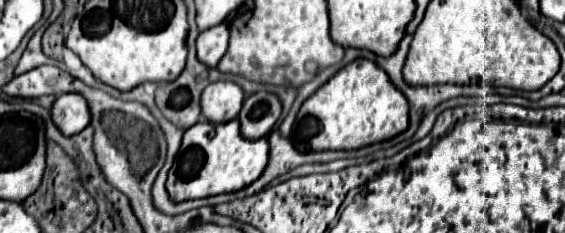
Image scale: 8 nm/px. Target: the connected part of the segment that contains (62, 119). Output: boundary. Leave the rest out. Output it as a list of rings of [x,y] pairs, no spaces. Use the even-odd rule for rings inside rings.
[[[62,94],[52,106],[52,120],[62,134],[74,136],[90,124],[90,104],[82,94]]]

